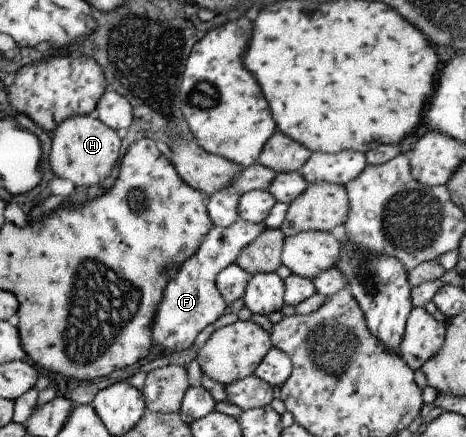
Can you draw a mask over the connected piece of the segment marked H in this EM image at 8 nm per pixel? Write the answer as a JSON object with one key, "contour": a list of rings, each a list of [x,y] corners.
{"contour":[[[79,115],[62,120],[50,134],[50,167],[57,178],[70,180],[76,189],[85,189],[106,179],[120,157],[120,138],[93,115]]]}

